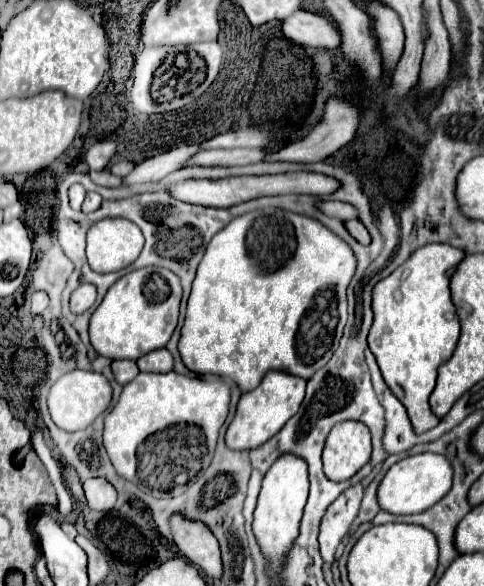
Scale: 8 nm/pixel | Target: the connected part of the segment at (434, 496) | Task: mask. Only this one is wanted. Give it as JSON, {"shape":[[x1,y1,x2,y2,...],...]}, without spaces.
{"shape":[[423,452,415,456,407,456,393,464,379,486,379,506,391,514,417,514,441,500,449,488,453,486,453,466,443,454]]}

